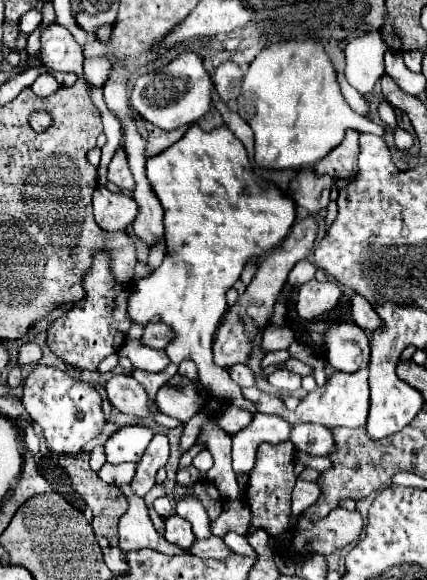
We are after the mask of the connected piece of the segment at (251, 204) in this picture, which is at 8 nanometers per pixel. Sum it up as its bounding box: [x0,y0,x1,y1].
[129,125,297,413]

